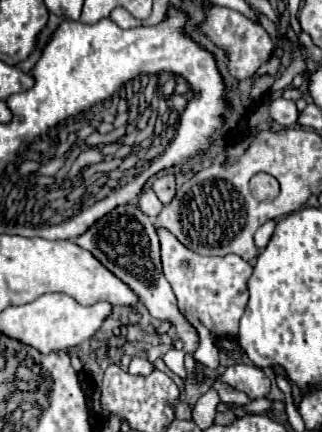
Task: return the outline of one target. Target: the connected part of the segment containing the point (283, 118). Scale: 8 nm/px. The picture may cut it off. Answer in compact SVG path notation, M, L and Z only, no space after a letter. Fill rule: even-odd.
M275 97L269 103L269 115L273 117L273 121L277 121L283 127L295 125L297 123L297 107L293 101L287 101L283 97Z

